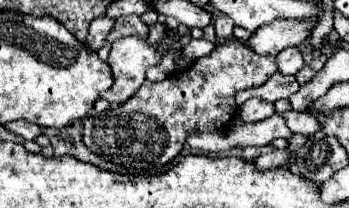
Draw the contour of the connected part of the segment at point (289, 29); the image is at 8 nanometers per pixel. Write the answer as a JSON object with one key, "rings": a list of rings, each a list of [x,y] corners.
{"rings":[[[277,19],[273,23],[259,27],[259,31],[255,31],[249,37],[247,45],[259,55],[275,57],[279,51],[283,51],[287,47],[297,47],[299,43],[303,43],[313,29],[315,29],[313,21],[299,23],[299,21]]]}

